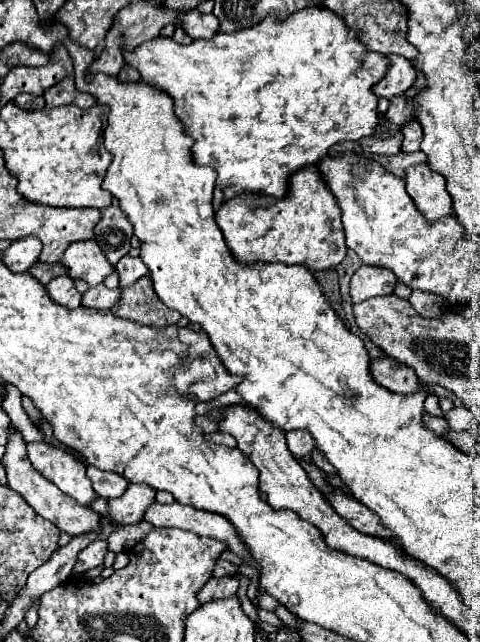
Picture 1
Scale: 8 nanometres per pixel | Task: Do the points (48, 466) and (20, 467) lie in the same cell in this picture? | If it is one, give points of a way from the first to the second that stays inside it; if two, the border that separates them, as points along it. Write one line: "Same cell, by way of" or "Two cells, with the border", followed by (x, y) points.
Two cells, with the border (27, 444), (28, 457), (34, 469), (42, 473), (46, 479), (52, 481), (65, 495), (73, 497), (80, 505), (90, 507)

